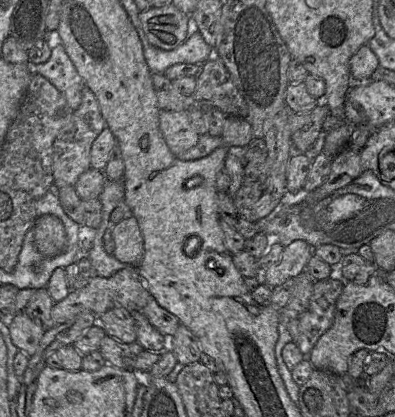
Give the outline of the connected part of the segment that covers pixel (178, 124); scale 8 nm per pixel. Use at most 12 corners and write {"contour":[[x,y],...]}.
{"contour":[[160,111],[159,128],[173,155],[200,135],[185,111]]}

